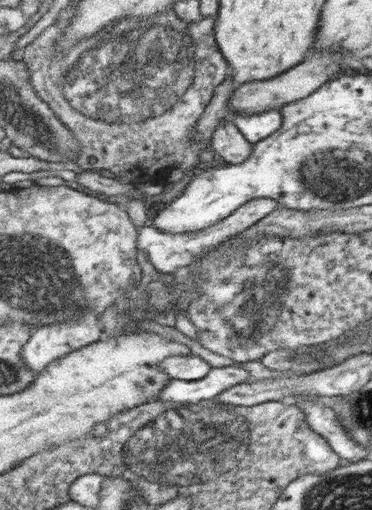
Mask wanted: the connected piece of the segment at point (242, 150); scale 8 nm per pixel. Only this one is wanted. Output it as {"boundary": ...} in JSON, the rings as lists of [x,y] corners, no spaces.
{"boundary":[[[231,120],[223,121],[213,133],[212,147],[225,163],[239,164],[250,157],[253,143],[243,136]]]}

